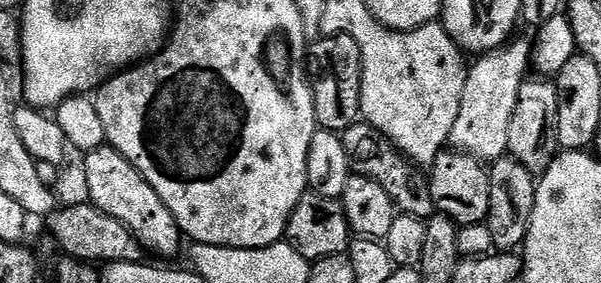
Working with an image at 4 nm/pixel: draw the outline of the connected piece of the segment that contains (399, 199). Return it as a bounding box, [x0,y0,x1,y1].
[341,120,436,220]

